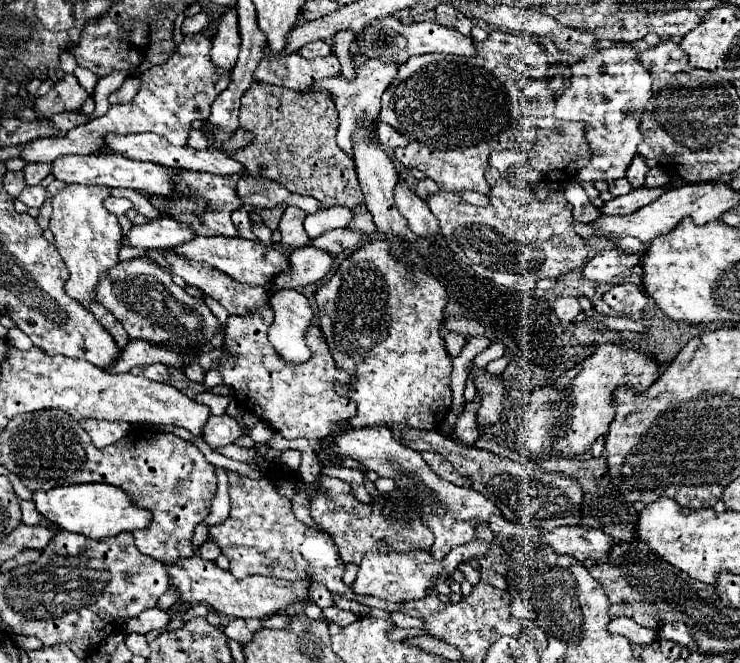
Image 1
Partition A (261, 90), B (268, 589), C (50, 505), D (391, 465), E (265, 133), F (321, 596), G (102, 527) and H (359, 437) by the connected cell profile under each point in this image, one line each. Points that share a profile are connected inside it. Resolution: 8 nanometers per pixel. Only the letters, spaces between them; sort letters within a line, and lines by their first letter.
A E
B
C G
D H
F

